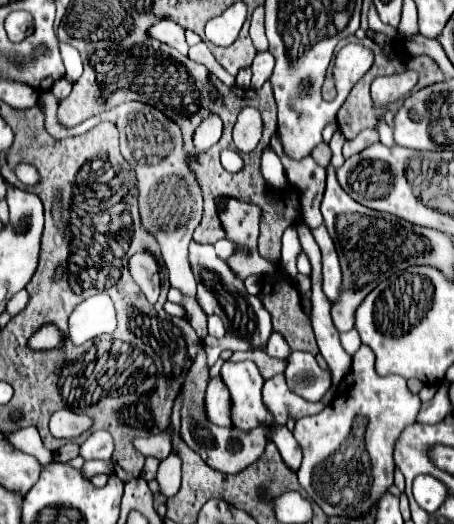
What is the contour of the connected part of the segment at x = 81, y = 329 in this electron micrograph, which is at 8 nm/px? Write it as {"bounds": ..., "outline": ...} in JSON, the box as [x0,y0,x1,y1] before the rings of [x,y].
{"bounds":[66,294,116,346],"outline":[[[96,294],[80,302],[76,306],[76,312],[70,314],[66,338],[74,346],[80,346],[102,334],[112,334],[114,328],[116,312],[112,300],[106,294]]]}

